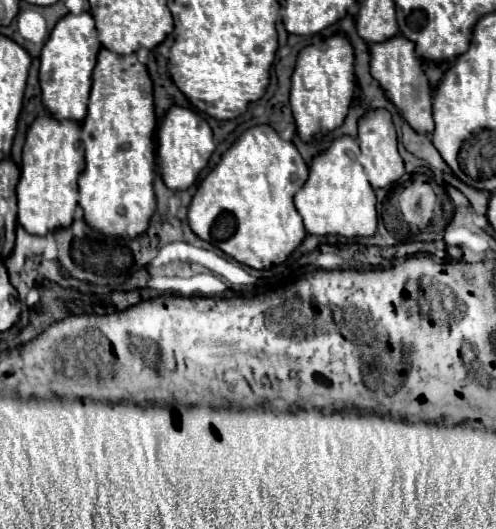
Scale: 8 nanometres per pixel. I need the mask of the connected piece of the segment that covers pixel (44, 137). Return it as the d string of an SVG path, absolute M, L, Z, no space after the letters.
M53 115L37 117L23 145L21 181L17 185L19 225L33 235L47 235L59 227L69 227L77 209L77 177L85 167L79 151L81 125L77 121L57 121Z

